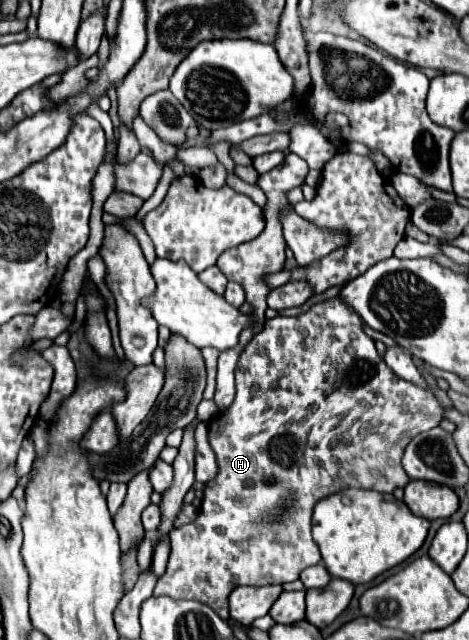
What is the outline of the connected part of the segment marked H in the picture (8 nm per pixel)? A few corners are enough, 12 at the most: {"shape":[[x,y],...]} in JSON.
{"shape":[[341,297],[267,319],[155,597],[225,621],[321,563],[443,419]]}

